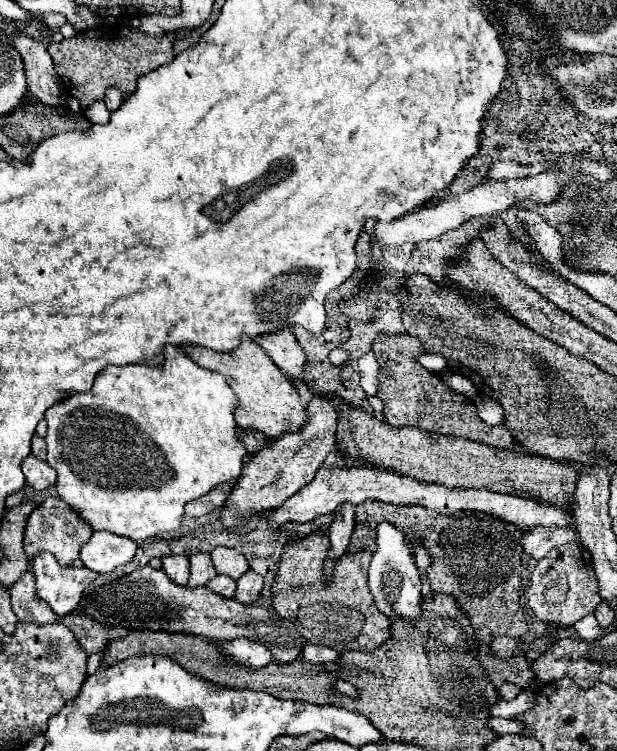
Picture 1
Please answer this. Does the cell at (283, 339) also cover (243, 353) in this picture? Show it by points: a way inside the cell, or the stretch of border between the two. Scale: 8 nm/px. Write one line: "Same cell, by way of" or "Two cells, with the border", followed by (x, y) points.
Two cells, with the border (254, 339), (254, 342), (274, 361), (274, 364), (293, 381)

